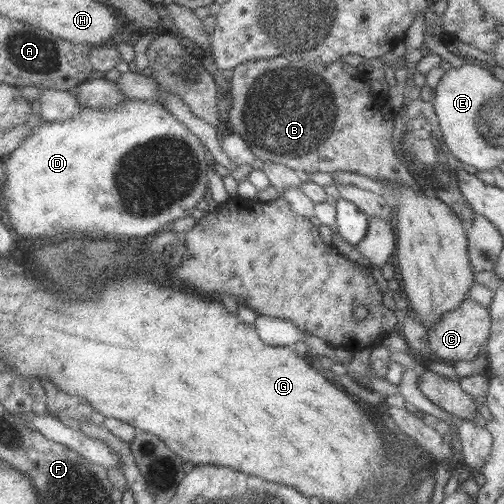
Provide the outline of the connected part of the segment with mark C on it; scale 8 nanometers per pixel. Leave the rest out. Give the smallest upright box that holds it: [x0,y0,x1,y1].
[427,300,492,364]

